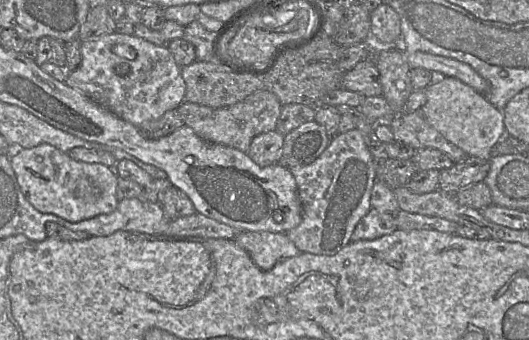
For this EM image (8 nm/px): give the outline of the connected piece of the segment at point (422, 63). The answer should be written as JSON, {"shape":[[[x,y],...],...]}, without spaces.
{"shape":[[[424,52],[405,53],[410,68],[422,68],[442,73],[446,77],[454,77],[471,86],[480,94],[489,91],[489,83],[470,65],[461,61]]]}

